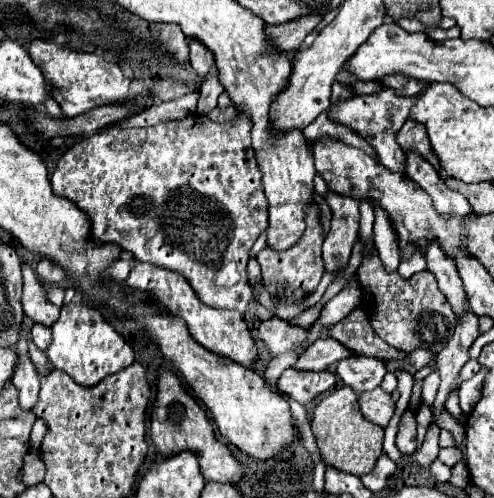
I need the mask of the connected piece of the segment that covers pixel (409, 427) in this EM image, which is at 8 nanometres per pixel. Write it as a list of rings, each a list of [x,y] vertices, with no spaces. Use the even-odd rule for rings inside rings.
[[[406,410],[400,418],[396,446],[404,456],[410,456],[416,450],[416,416],[412,410]]]

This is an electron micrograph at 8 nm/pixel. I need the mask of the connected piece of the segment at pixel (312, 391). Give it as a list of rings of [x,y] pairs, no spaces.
[[[288,368],[282,372],[278,380],[278,388],[292,398],[296,398],[300,404],[310,404],[320,392],[326,392],[336,382],[334,372],[322,370],[322,372],[298,372],[296,368]]]

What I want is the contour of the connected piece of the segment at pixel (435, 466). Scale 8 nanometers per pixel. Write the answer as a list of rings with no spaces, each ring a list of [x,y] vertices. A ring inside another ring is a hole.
[[[436,458],[436,460],[430,464],[430,472],[434,474],[434,478],[436,478],[438,482],[448,482],[448,480],[450,480],[450,468],[448,468],[444,462],[440,462],[440,458]]]

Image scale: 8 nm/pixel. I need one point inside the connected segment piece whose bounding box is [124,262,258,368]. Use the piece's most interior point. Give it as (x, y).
(224, 332)

